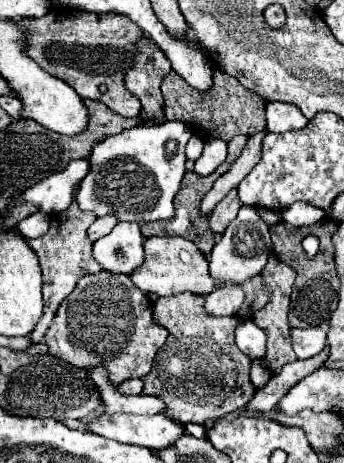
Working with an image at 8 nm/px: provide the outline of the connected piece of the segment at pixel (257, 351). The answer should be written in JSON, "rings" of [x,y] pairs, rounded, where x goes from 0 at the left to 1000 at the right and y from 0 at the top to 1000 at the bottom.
{"rings":[[[730,689],[689,702],[683,741],[730,775],[770,775],[770,719]]]}

